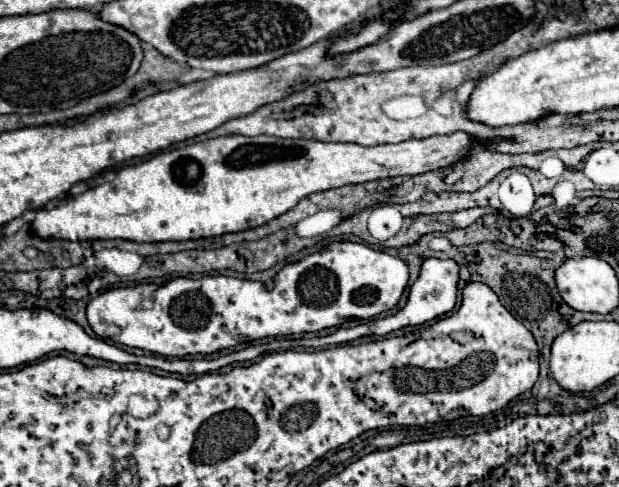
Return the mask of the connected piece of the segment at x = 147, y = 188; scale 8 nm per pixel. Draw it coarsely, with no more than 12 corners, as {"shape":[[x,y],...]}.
{"shape":[[463,131],[363,147],[225,135],[41,207],[39,239],[247,231],[311,193],[451,167]]}

